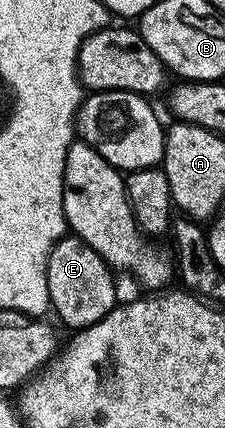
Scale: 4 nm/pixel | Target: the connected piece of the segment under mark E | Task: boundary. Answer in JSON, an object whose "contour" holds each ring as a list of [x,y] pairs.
{"contour":[[[66,236],[58,240],[51,248],[49,259],[47,260],[47,292],[49,293],[49,304],[52,313],[57,313],[57,318],[65,326],[70,326],[70,331],[76,332],[86,330],[88,326],[99,324],[103,316],[112,312],[114,306],[118,305],[117,282],[114,271],[81,238],[76,236]]]}

